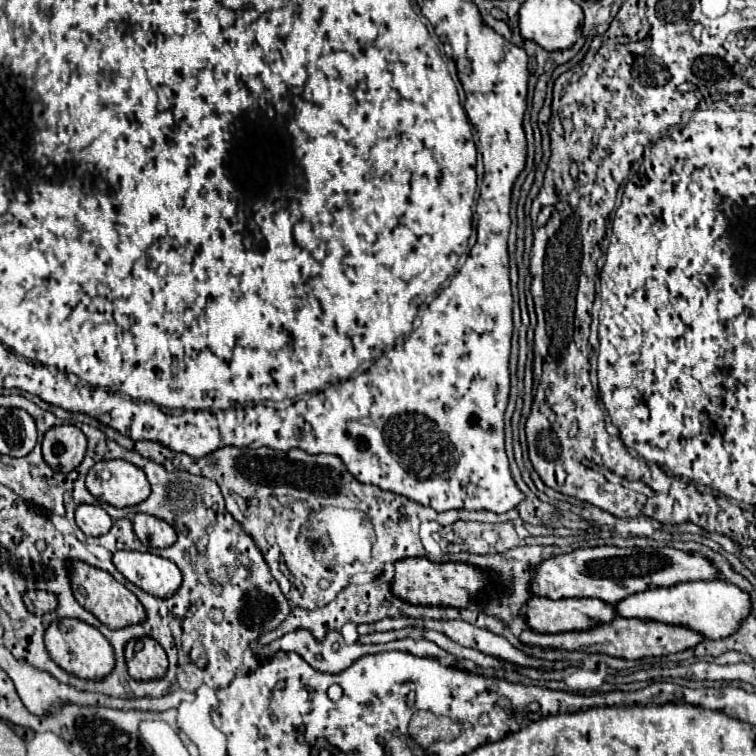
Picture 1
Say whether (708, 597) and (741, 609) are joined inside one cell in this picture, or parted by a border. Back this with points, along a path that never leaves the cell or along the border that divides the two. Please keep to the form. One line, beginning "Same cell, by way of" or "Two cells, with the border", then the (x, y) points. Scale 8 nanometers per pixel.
Same cell, by way of (725, 597)

